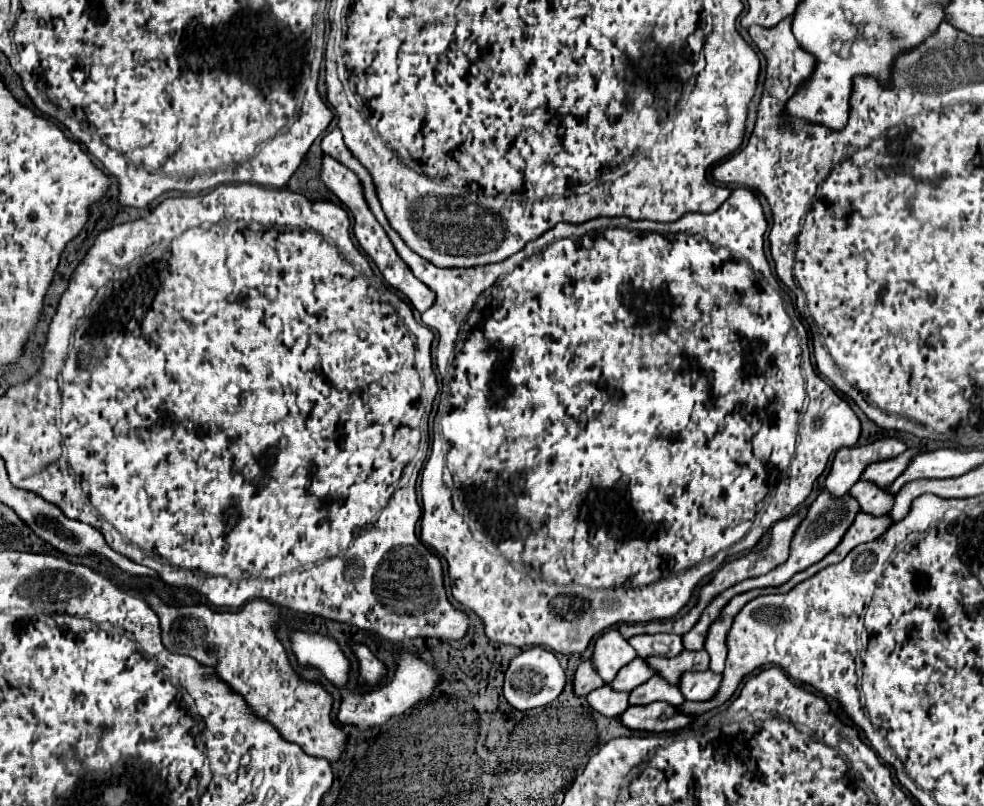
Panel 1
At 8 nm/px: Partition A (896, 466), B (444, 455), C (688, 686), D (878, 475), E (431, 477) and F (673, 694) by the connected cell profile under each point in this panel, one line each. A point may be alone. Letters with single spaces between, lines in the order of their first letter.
A D
B E
C
F

